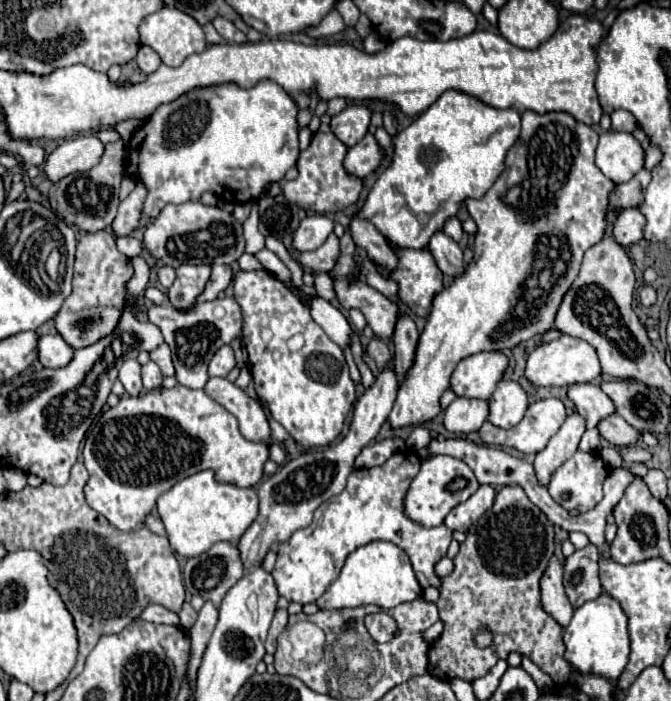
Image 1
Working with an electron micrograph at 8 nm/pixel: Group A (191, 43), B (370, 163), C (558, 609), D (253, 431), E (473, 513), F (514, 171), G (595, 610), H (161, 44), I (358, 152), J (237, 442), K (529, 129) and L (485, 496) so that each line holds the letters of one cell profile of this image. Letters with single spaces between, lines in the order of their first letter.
A H
B I
C
D
E L
F K
G
J

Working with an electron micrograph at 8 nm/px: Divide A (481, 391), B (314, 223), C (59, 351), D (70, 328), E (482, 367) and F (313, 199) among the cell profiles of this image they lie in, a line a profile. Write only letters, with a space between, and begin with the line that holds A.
A E
B
C
D
F

